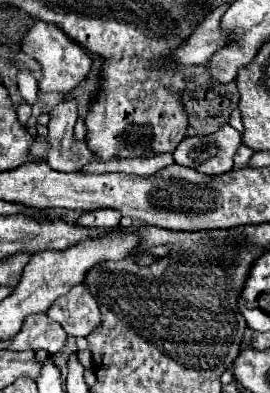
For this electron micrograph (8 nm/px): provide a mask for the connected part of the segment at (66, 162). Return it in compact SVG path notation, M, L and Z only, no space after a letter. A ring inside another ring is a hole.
M62 100L50 110L50 116L48 166L60 172L80 172L82 166L92 162L92 150L88 150L86 142L74 138L74 124L78 118L76 100Z

